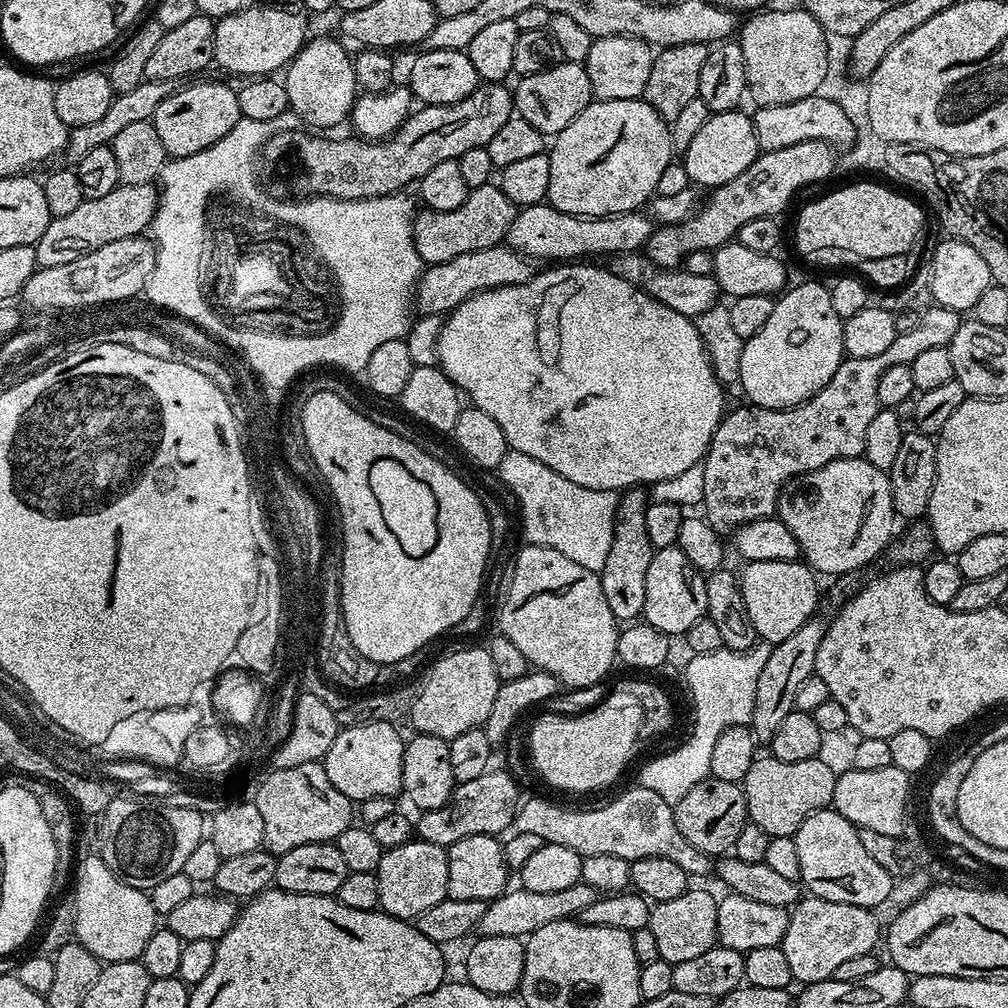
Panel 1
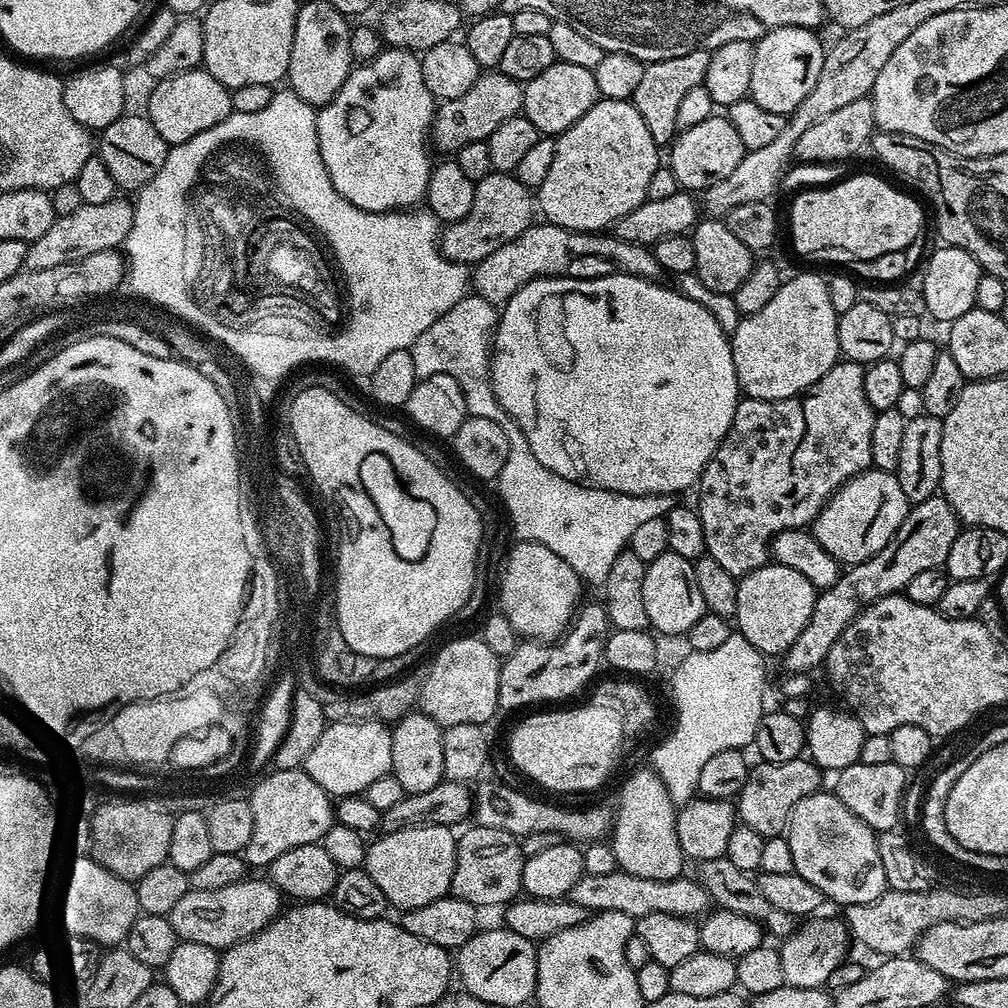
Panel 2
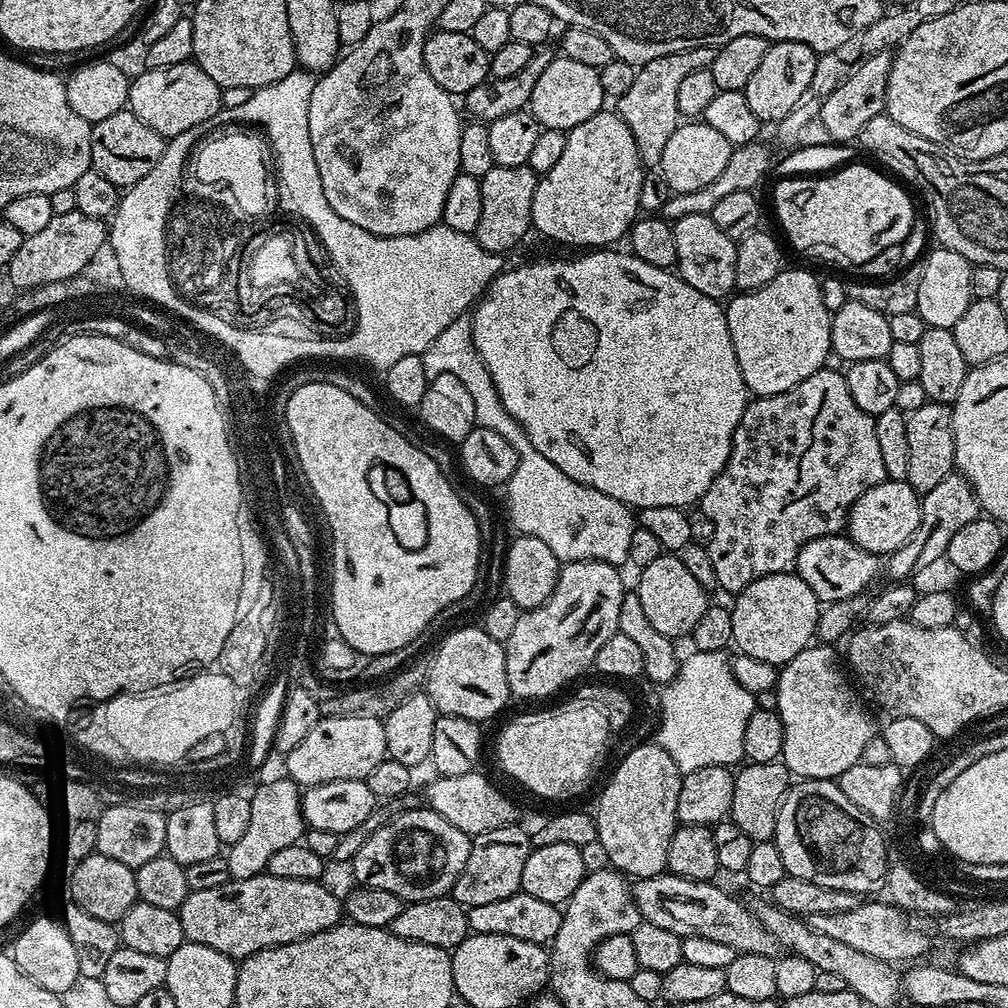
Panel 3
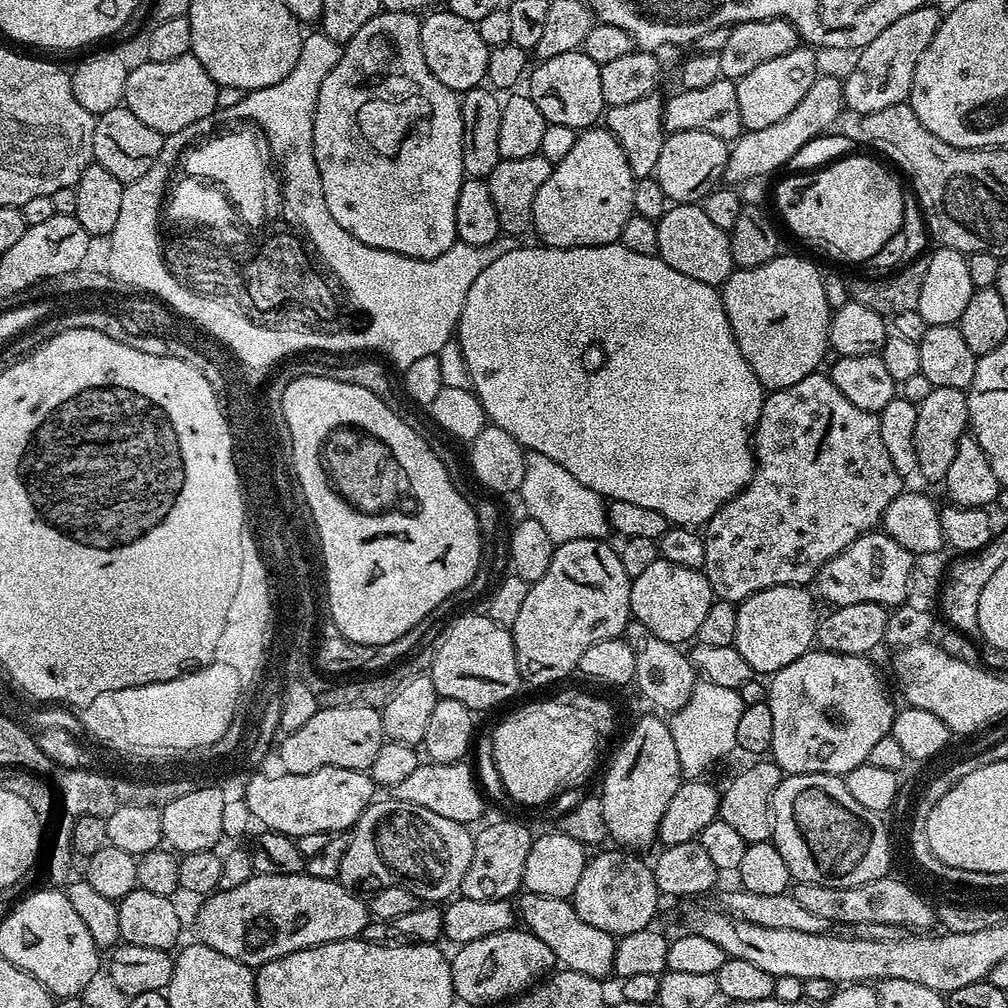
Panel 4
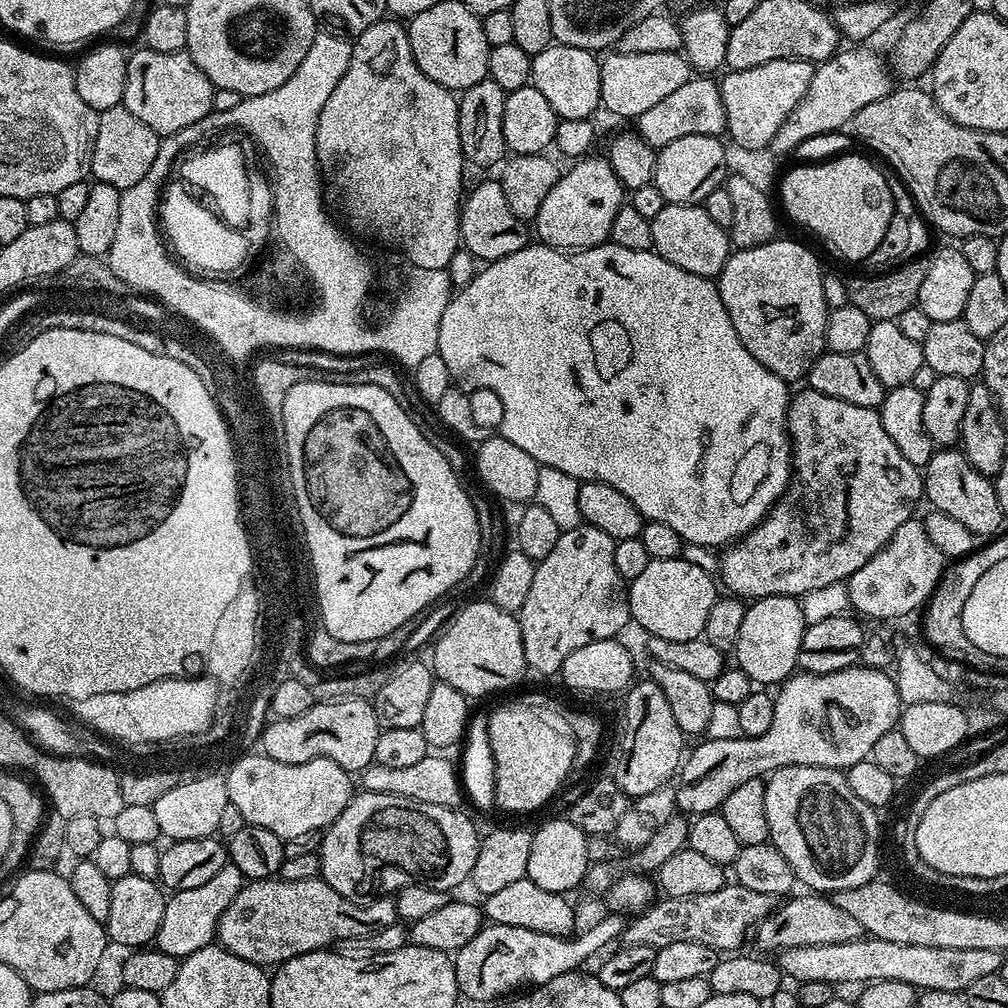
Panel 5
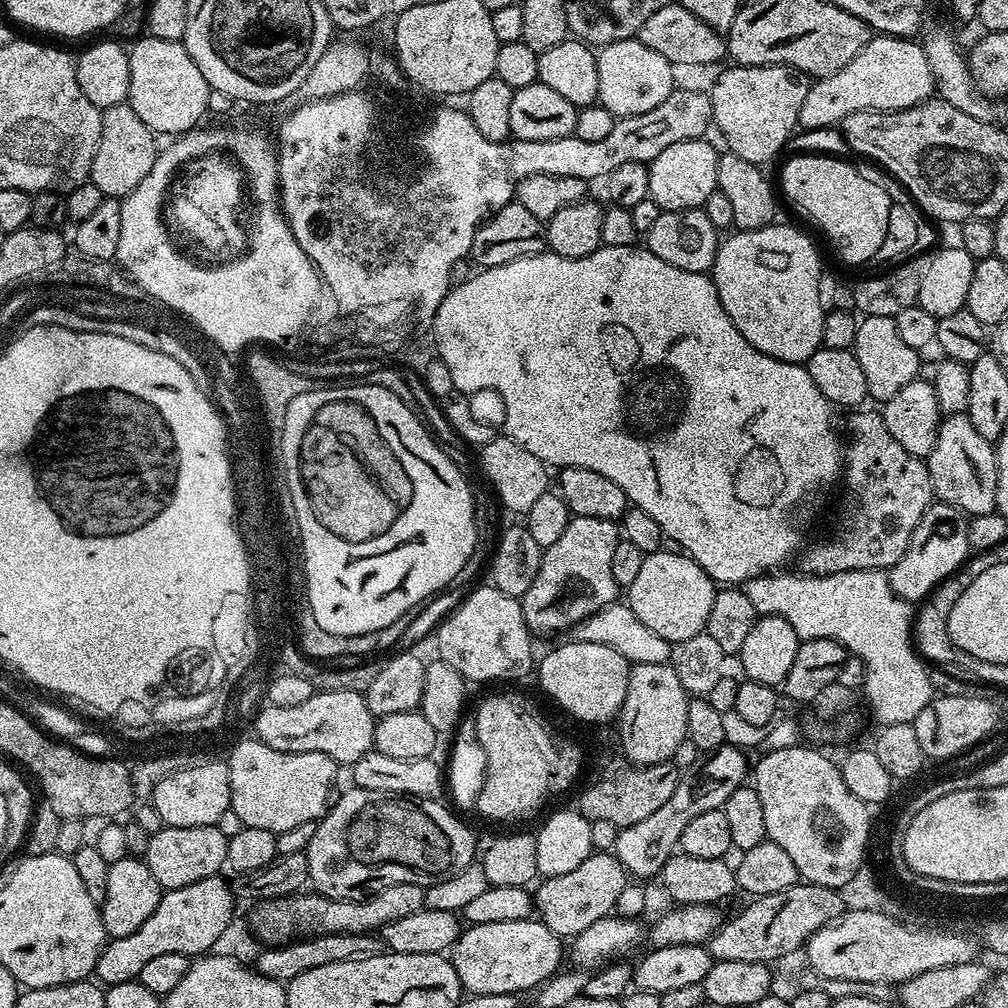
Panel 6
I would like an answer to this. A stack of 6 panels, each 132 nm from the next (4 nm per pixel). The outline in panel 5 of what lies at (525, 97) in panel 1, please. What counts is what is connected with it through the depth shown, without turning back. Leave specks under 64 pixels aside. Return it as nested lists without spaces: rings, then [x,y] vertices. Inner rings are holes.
[[[554,42],[546,50],[532,57],[531,87],[538,89],[546,97],[546,102],[554,106],[557,117],[589,118],[595,108],[601,107],[600,60],[596,52],[587,52],[578,46],[566,46]]]

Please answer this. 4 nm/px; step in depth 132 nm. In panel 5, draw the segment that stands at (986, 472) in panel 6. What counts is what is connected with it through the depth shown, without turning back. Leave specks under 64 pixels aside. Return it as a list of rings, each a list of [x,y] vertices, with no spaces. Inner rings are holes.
[[[948,446],[933,451],[930,462],[922,470],[924,477],[924,496],[932,503],[931,507],[942,514],[950,514],[957,522],[962,522],[978,538],[991,538],[1001,531],[1000,523],[1006,514],[1000,509],[995,483],[983,476],[964,457],[963,451]]]

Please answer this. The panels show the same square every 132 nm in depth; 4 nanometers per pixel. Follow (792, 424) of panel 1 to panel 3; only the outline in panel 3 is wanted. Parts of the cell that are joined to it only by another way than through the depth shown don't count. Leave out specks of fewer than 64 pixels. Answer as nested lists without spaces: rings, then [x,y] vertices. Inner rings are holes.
[[[831,366],[819,368],[806,382],[798,382],[782,394],[749,399],[732,435],[730,458],[698,502],[698,508],[712,523],[706,547],[721,589],[739,594],[758,578],[793,571],[806,542],[845,531],[848,510],[854,502],[886,479],[875,425],[876,417],[858,410],[854,398],[850,398],[844,372],[835,372]]]

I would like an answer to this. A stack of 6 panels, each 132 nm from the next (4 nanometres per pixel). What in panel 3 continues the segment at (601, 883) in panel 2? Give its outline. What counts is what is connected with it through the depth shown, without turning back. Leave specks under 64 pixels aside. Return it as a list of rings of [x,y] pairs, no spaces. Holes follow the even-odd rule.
[[[661,874],[636,880],[631,889],[643,923],[662,926],[662,930],[670,930],[670,934],[678,934],[681,938],[693,936],[723,942],[738,954],[777,955],[778,945],[774,934],[770,934],[770,930],[758,922],[755,911],[751,907],[747,908],[742,901],[735,900],[726,889],[719,888],[716,882]]]

